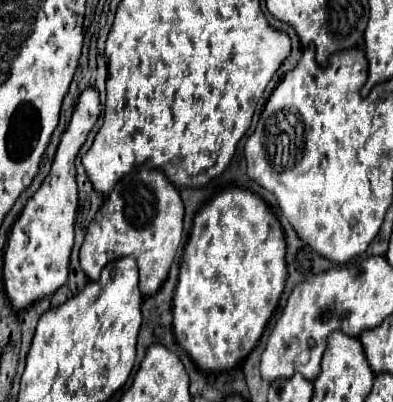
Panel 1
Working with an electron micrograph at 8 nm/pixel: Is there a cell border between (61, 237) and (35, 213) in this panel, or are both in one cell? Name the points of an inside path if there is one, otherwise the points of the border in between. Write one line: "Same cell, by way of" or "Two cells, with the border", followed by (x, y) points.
Same cell, by way of (64, 232)

